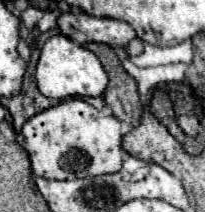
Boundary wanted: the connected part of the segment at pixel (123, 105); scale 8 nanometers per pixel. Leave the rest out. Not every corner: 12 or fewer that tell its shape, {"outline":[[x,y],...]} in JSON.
{"outline":[[87,44],[109,72],[105,106],[137,126],[143,108],[133,78],[109,46]]}

